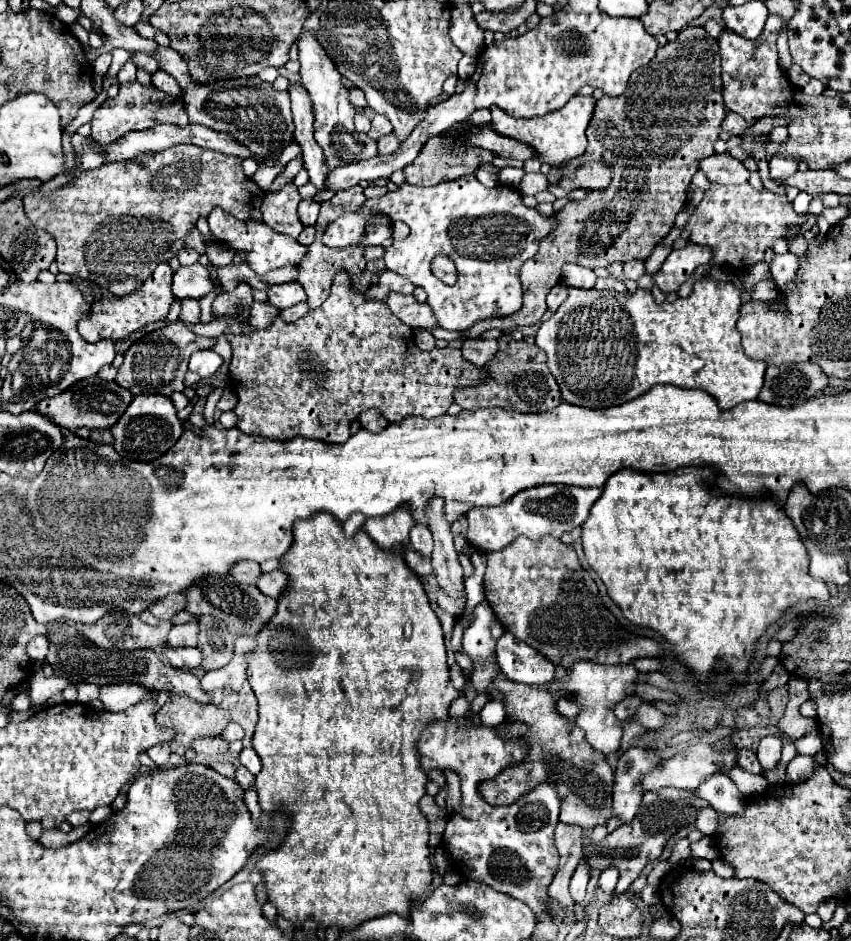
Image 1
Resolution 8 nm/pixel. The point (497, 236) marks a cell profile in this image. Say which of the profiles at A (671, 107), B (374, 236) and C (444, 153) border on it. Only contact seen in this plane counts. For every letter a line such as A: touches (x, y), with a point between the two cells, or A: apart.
A: touches (519, 281)
B: touches (383, 217)
C: touches (439, 182)

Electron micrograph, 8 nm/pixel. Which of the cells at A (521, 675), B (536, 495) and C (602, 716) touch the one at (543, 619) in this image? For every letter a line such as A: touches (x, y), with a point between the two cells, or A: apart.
A: touches (532, 647)
B: touches (524, 536)
C: touches (599, 663)

